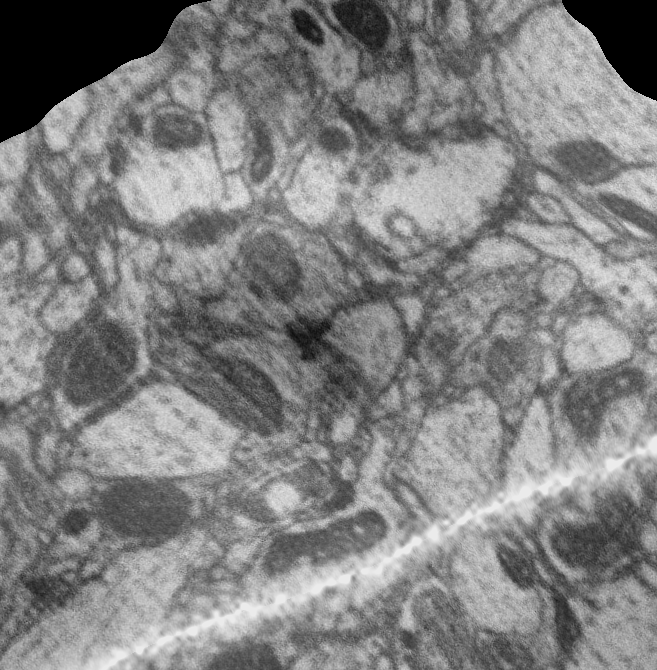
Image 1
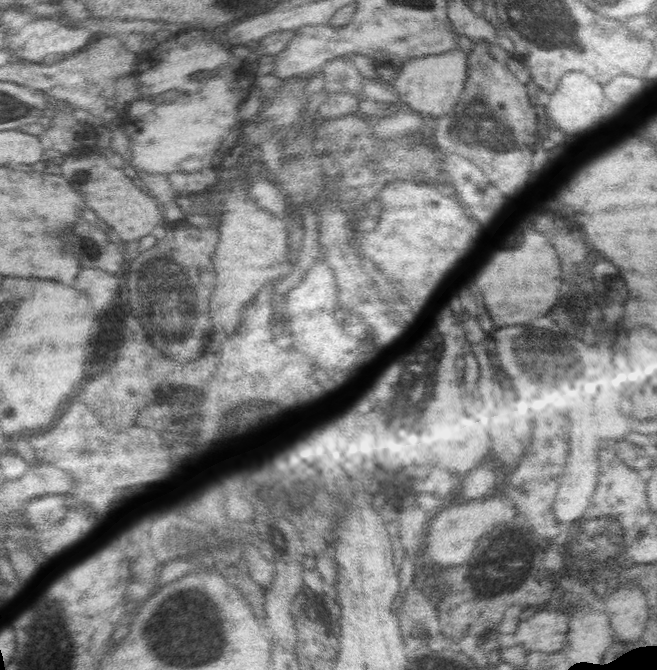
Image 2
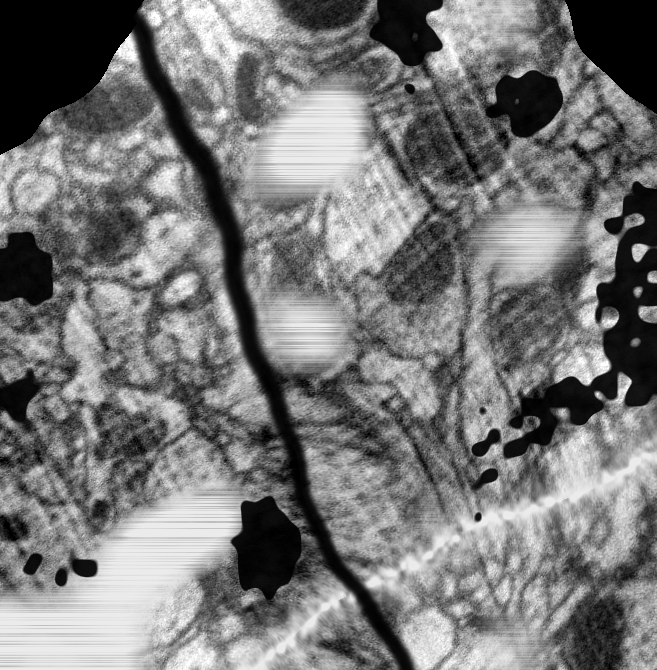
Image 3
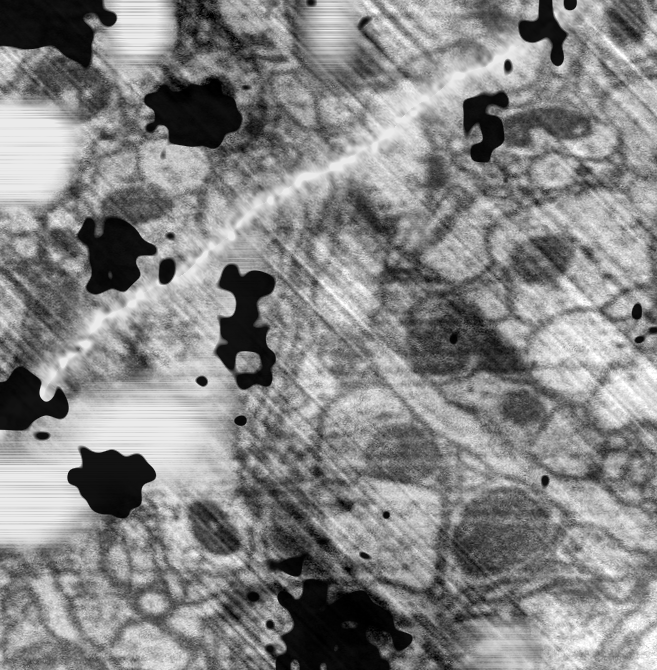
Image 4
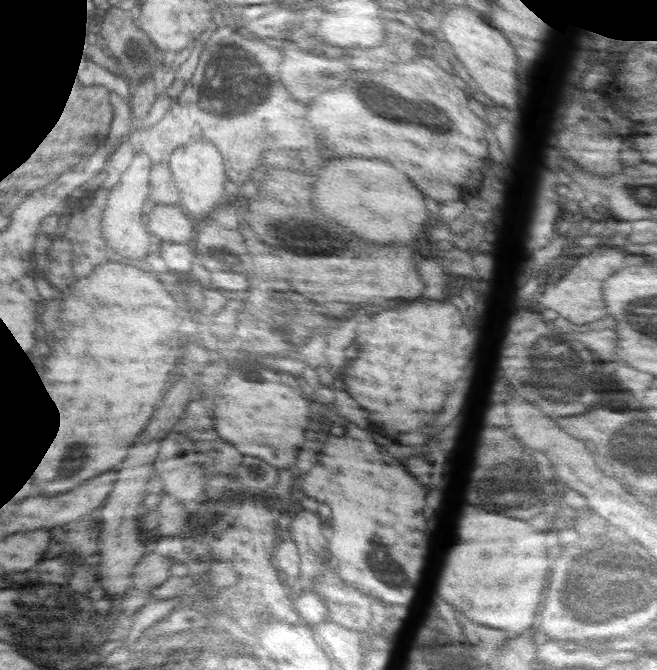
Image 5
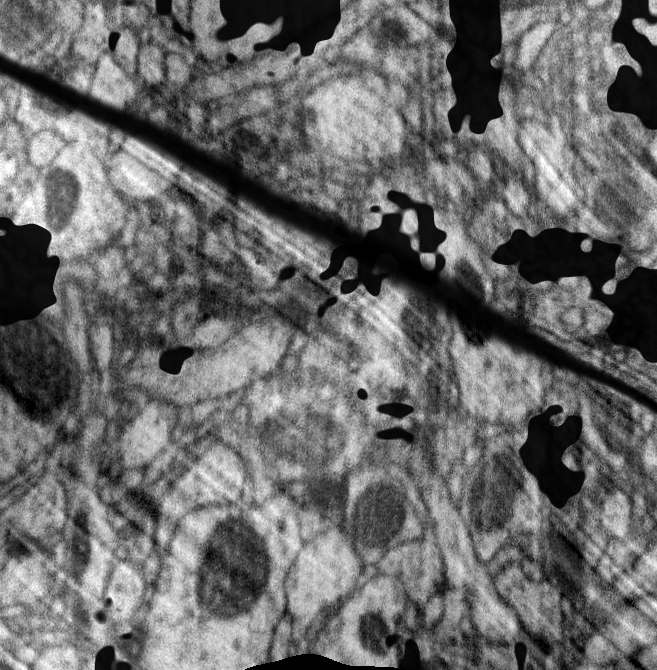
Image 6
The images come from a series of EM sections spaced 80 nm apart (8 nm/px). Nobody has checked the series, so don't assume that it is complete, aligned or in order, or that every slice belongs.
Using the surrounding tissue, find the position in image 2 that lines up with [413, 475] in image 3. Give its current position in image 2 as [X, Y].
[356, 246]

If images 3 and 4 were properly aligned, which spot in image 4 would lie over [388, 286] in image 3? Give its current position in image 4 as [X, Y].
[361, 464]

